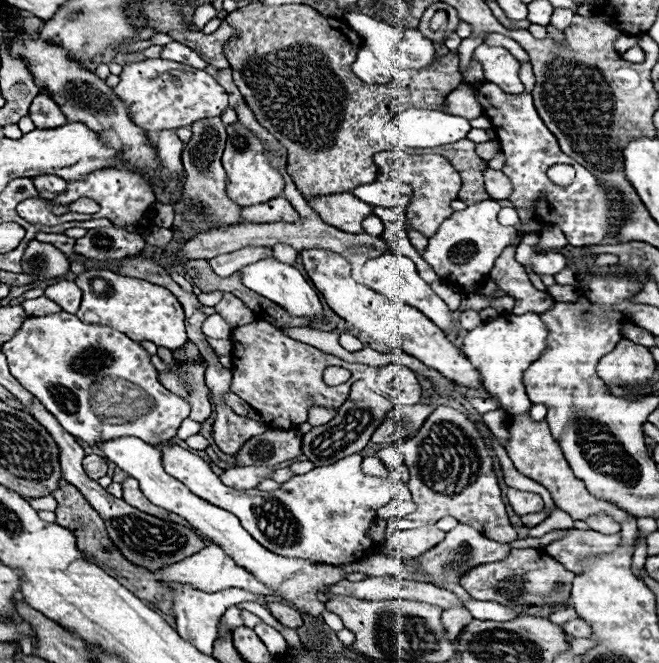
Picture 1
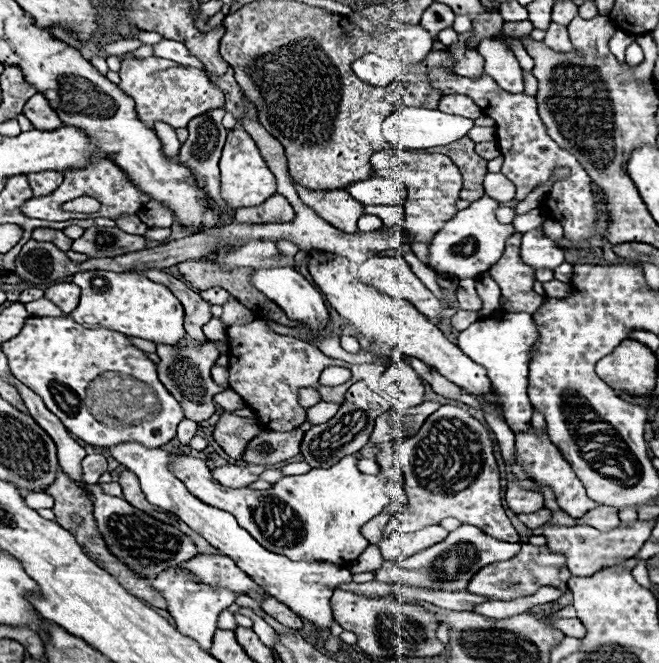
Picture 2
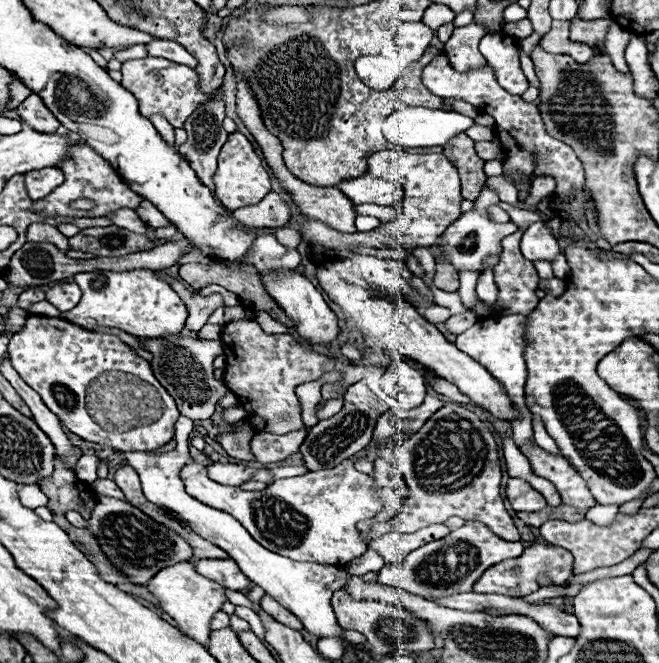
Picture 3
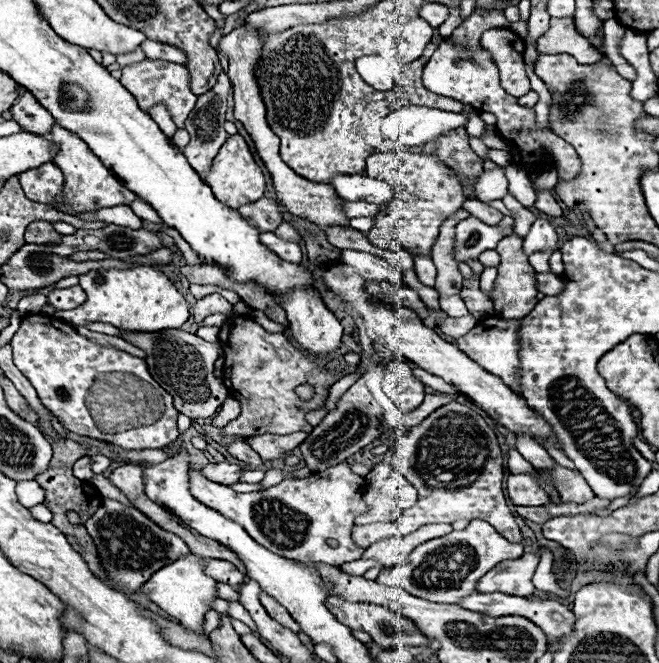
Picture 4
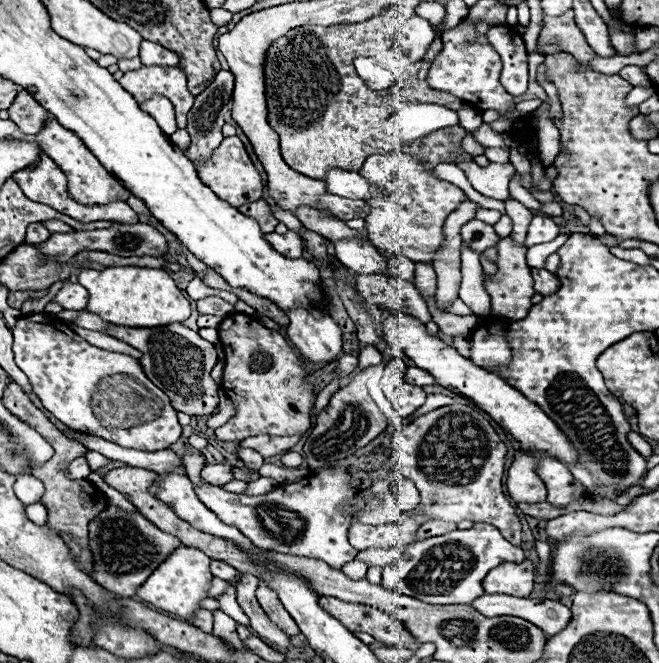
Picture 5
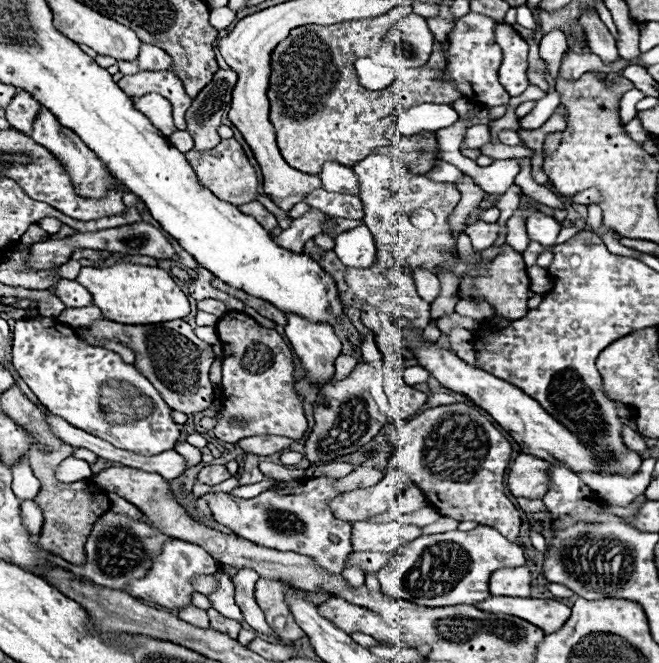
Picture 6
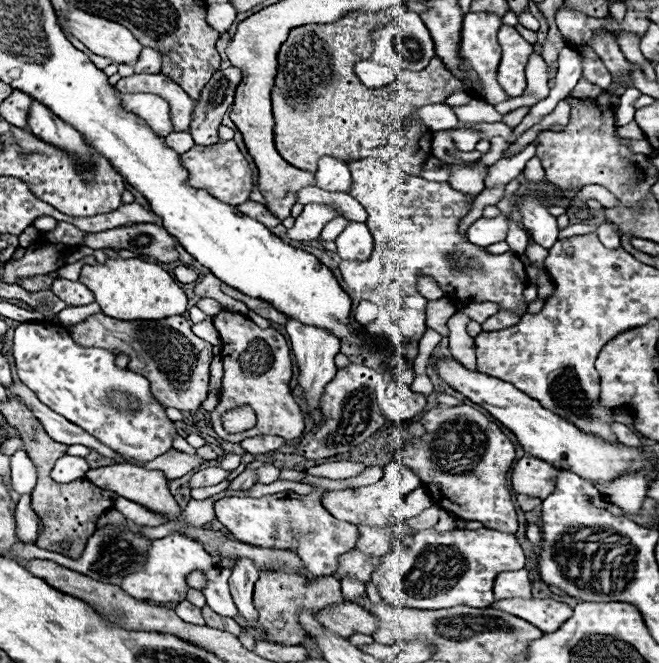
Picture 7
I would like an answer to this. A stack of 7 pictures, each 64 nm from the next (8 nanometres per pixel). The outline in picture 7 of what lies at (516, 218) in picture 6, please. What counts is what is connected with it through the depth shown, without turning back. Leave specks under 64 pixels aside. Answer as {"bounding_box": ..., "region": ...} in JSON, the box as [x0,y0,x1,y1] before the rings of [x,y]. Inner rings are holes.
{"bounding_box":[506,220,528,256],"region":[[[510,220],[510,232],[508,232],[508,236],[506,236],[506,242],[508,242],[508,246],[510,246],[510,250],[512,250],[514,254],[522,256],[522,254],[524,254],[524,250],[526,250],[528,236],[526,236],[524,228],[518,228],[518,226],[516,226],[516,222],[512,222],[512,220]]]}

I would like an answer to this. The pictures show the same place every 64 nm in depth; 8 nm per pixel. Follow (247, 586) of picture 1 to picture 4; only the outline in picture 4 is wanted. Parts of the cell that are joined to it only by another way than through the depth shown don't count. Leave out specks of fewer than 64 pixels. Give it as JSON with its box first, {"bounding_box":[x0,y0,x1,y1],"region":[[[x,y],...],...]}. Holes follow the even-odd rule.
{"bounding_box":[206,560,246,588],"region":[[[208,560],[206,574],[212,576],[216,582],[230,584],[232,588],[240,588],[242,580],[246,580],[246,576],[226,560]]]}

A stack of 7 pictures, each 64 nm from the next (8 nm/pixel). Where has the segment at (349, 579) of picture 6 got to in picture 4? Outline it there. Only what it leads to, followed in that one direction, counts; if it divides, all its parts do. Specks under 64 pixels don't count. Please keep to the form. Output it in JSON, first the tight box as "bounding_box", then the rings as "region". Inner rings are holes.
{"bounding_box":[340,558,378,576],"region":[[[360,558],[360,560],[352,560],[352,562],[342,564],[340,570],[346,572],[346,574],[352,574],[352,576],[364,576],[364,572],[370,570],[370,568],[374,568],[374,566],[378,566],[376,560],[362,560]]]}

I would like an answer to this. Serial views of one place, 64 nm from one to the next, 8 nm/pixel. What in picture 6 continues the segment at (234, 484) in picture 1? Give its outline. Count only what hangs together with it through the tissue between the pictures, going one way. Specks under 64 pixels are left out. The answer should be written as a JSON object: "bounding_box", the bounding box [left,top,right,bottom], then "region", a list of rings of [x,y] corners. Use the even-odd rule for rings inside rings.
{"bounding_box":[196,466,232,486],"region":[[[206,466],[206,468],[202,468],[200,472],[198,472],[198,476],[196,476],[196,480],[198,482],[202,482],[202,484],[210,484],[210,486],[214,486],[214,484],[220,484],[220,482],[224,482],[224,480],[228,480],[232,474],[226,470],[226,466]]]}

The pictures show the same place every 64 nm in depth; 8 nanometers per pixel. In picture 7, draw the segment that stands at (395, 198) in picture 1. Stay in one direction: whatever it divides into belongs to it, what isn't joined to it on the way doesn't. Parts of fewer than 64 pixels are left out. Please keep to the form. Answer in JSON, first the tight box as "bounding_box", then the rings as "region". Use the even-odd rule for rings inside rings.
{"bounding_box":[314,156,352,192],"region":[[[322,156],[318,160],[318,170],[314,172],[316,186],[328,192],[350,192],[352,178],[342,160],[336,160],[332,156]]]}

